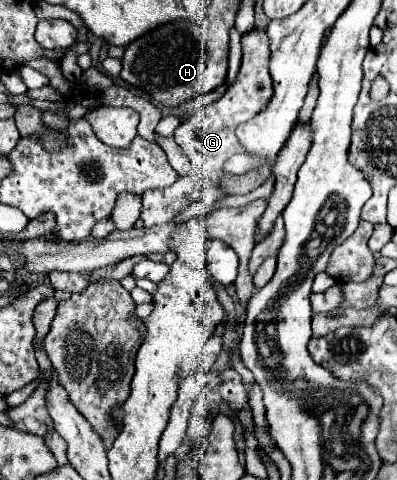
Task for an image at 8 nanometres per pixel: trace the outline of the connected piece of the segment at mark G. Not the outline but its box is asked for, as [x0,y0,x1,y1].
[141,30,273,228]

